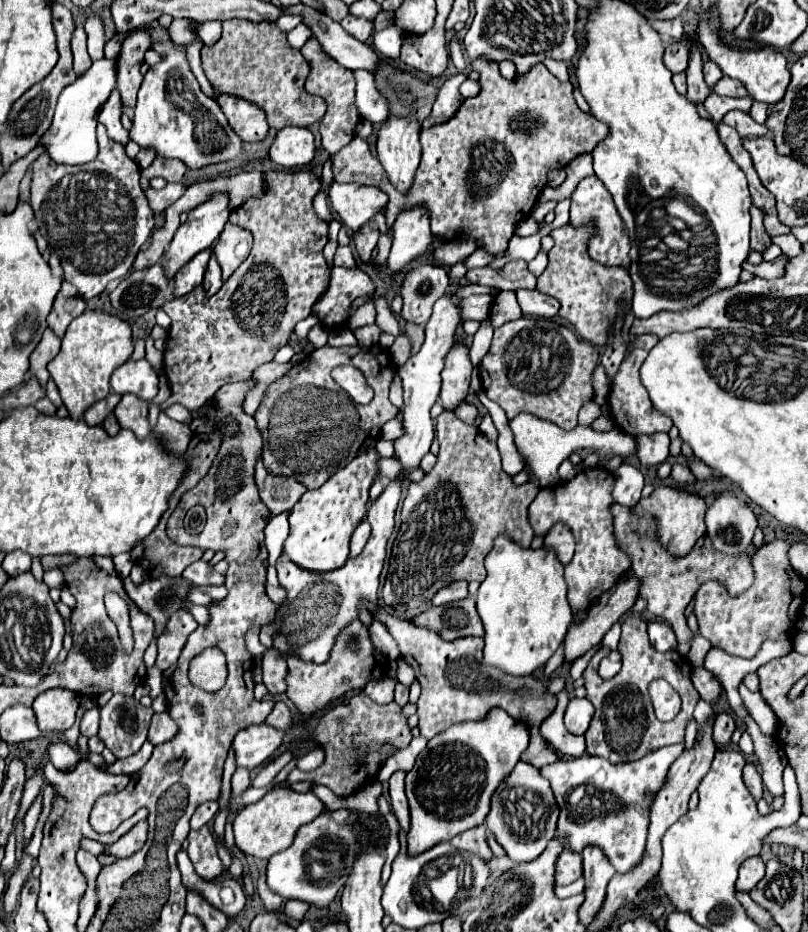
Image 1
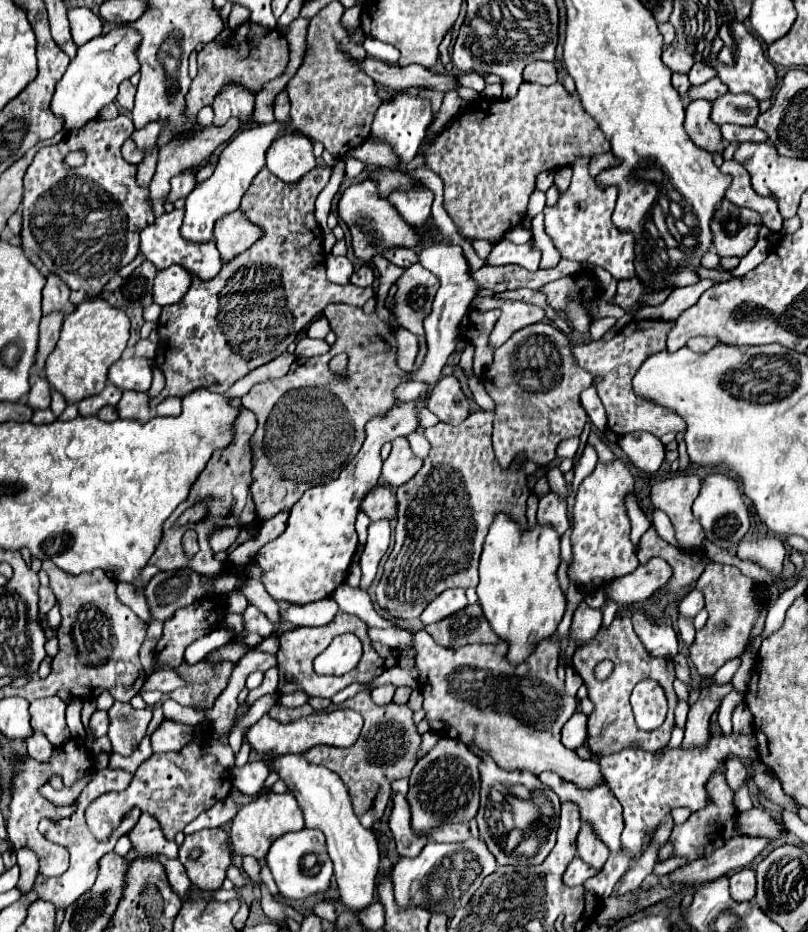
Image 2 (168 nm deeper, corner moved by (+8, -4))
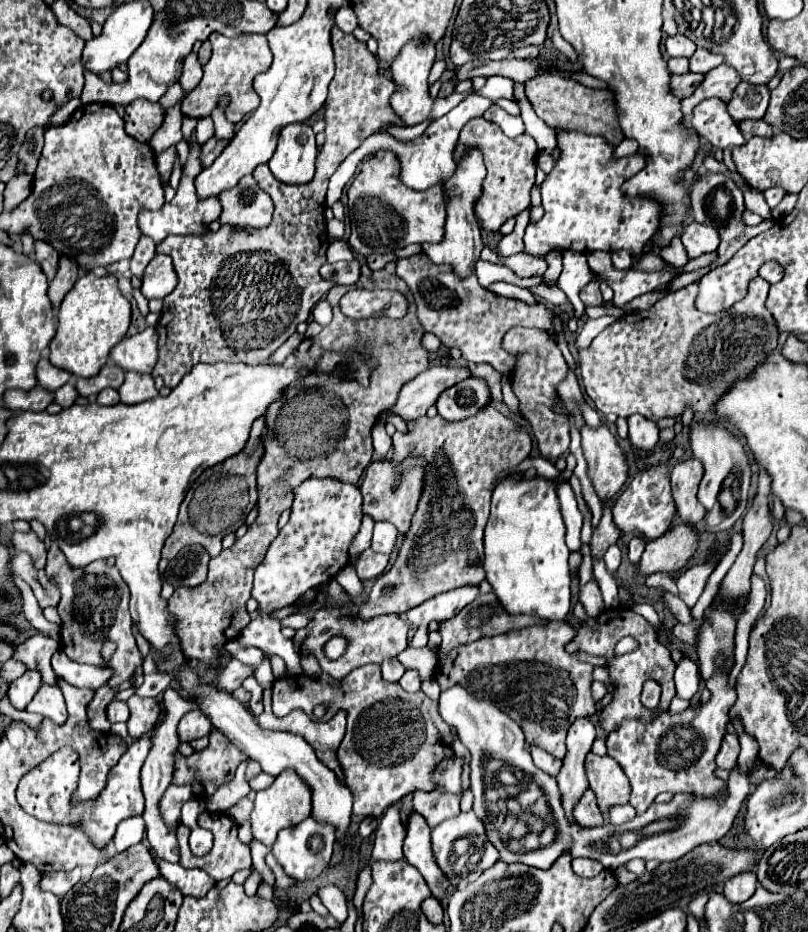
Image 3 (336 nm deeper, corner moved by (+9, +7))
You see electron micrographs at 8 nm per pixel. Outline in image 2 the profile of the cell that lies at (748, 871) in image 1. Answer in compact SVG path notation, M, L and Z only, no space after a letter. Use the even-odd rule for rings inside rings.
M739 869L731 875L729 893L735 901L751 901L755 897L755 871Z

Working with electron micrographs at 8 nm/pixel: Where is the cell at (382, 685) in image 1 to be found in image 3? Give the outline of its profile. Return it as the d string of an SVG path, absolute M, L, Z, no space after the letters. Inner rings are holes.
M388 658L382 662L382 676L388 682L398 682L404 672L406 672L406 668L398 662L398 658Z

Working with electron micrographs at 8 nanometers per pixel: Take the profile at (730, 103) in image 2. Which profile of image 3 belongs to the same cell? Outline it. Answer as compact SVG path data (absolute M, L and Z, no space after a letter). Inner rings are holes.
M740 82L734 90L734 100L728 104L730 116L734 116L736 122L742 120L760 120L766 114L770 102L770 90L768 86L752 86Z

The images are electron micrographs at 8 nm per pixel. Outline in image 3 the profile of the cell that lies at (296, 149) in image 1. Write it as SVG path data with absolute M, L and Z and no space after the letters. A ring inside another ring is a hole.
M288 124L280 132L278 148L268 162L272 174L284 184L306 184L316 172L318 146L310 124Z

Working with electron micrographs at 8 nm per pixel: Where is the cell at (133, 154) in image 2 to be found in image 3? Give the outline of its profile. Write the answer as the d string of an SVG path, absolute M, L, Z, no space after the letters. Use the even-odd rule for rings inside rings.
M176 82L166 90L166 94L160 98L160 104L168 110L170 106L174 106L176 102L180 102L184 98L184 90L182 90L182 86L180 86L179 82Z

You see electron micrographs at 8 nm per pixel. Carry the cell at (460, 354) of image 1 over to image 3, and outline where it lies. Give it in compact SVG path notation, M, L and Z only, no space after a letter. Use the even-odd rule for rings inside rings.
M470 378L442 392L442 396L436 402L436 408L444 420L464 420L468 416L474 416L488 402L490 402L490 390L486 386L486 380Z

